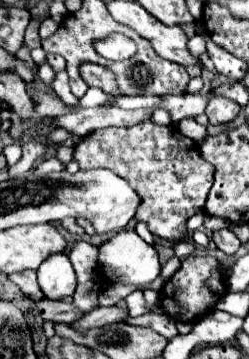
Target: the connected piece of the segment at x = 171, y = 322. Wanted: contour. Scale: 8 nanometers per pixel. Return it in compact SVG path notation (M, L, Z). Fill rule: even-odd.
M146 313L137 318L129 316L125 319L125 323L152 328L167 339L172 339L178 334L176 321L167 314Z

